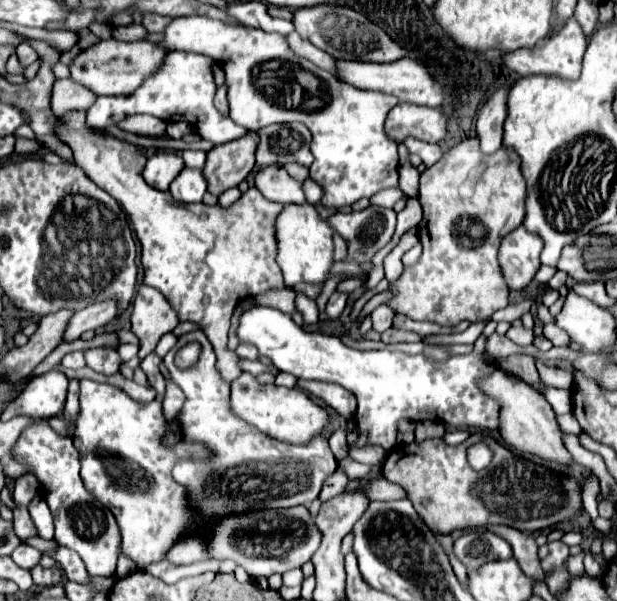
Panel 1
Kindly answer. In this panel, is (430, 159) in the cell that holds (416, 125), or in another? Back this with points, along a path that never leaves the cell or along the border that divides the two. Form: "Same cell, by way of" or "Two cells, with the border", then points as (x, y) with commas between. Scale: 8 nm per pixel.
Two cells, with the border (404, 143), (404, 139), (406, 137), (415, 137), (419, 140), (423, 140), (423, 142), (430, 142), (431, 144), (440, 143)

